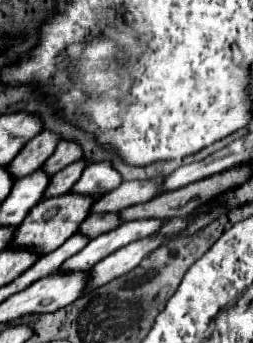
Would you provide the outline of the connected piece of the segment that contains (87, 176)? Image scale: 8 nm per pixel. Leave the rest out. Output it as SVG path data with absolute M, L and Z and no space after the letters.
M99 162L83 170L79 182L75 182L71 192L81 194L81 196L101 196L101 194L111 192L119 184L121 184L119 172L113 170L109 162Z

